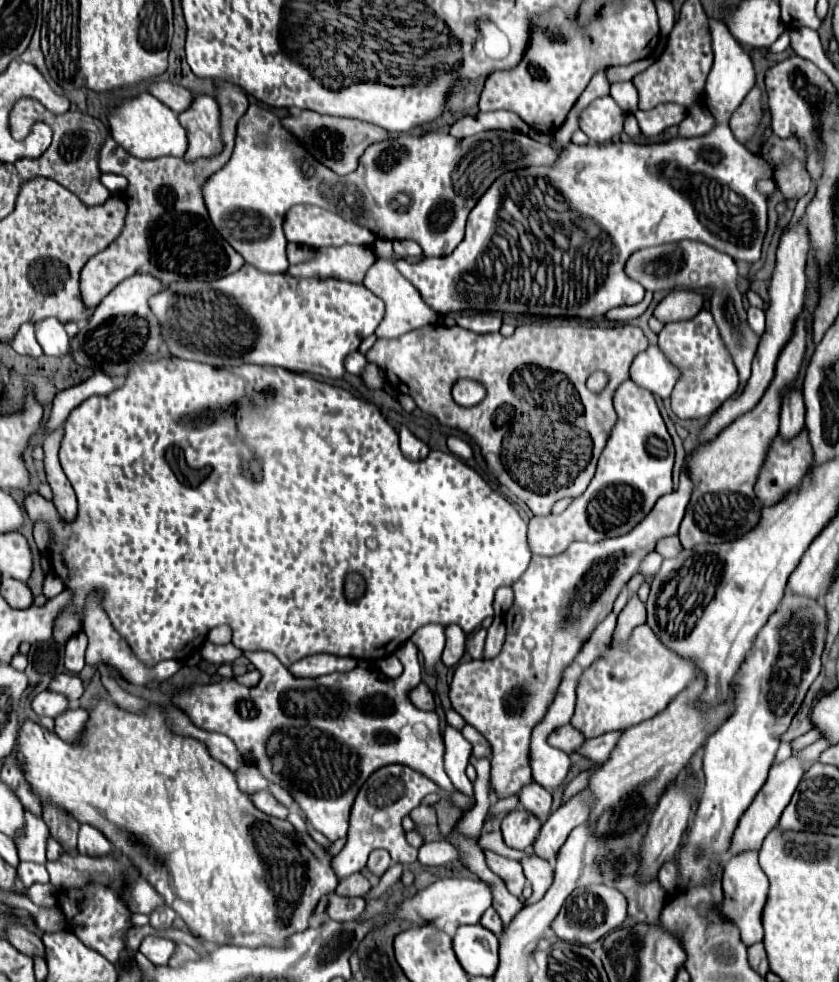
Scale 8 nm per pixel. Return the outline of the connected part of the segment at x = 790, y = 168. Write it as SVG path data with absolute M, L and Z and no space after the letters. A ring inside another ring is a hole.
M790 161L788 165L778 167L774 171L774 179L780 185L780 191L784 193L786 201L798 199L798 197L806 195L810 189L810 177L798 161Z

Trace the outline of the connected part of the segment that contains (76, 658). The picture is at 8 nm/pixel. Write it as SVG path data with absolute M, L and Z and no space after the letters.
M84 631L70 637L66 643L66 669L72 673L80 673L84 667L84 651L88 645L88 637Z

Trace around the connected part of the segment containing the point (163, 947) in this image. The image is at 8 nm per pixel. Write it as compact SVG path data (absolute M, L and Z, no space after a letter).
M146 937L140 943L140 953L146 955L148 959L152 959L156 965L166 965L170 955L174 953L176 943L170 939L162 939L162 937Z

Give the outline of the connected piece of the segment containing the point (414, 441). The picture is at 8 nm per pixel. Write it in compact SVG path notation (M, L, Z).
M406 425L400 427L400 449L410 459L424 459L430 451L430 447L422 439L412 435Z

